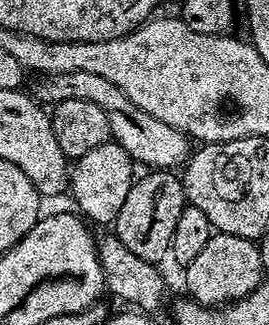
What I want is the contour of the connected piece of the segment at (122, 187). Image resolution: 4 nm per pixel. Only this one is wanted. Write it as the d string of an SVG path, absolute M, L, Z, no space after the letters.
M112 139L88 151L88 155L77 158L68 173L68 193L74 196L78 204L77 212L87 222L106 225L102 227L113 226L116 215L120 215L120 206L124 204L124 199L128 199L128 191L135 183L134 169L136 162L128 155L128 151L124 151L124 147Z

